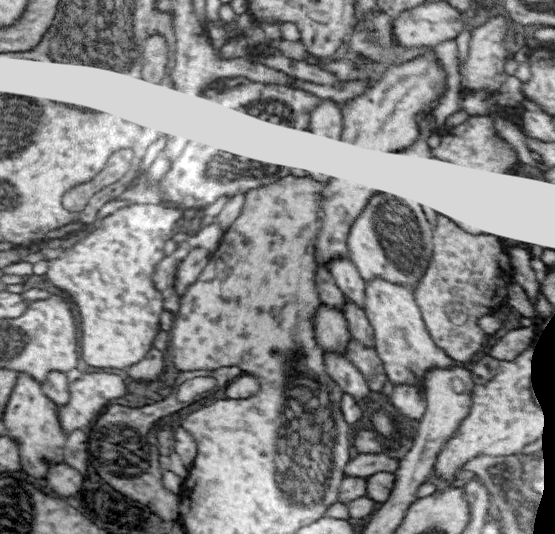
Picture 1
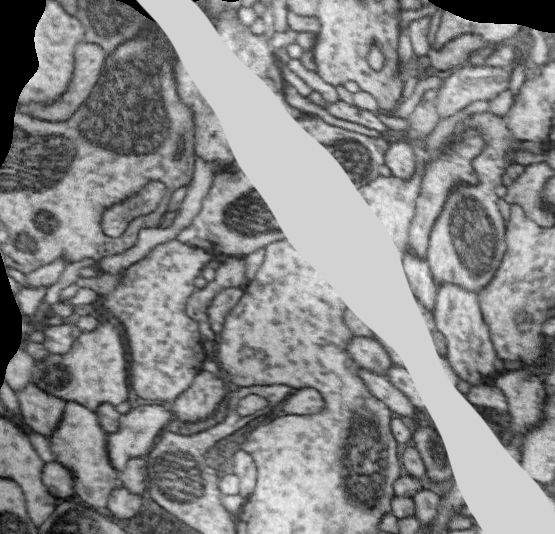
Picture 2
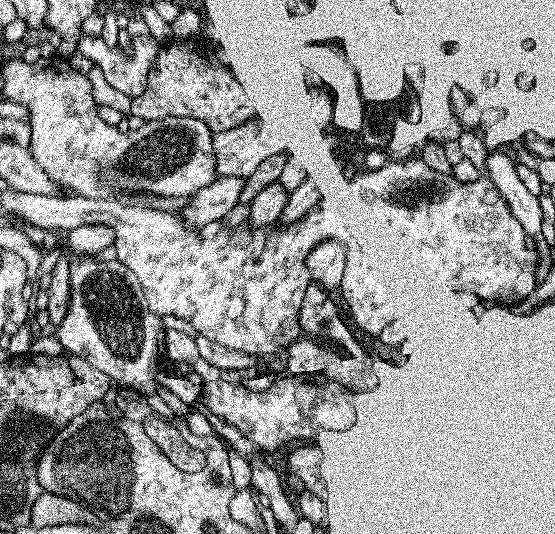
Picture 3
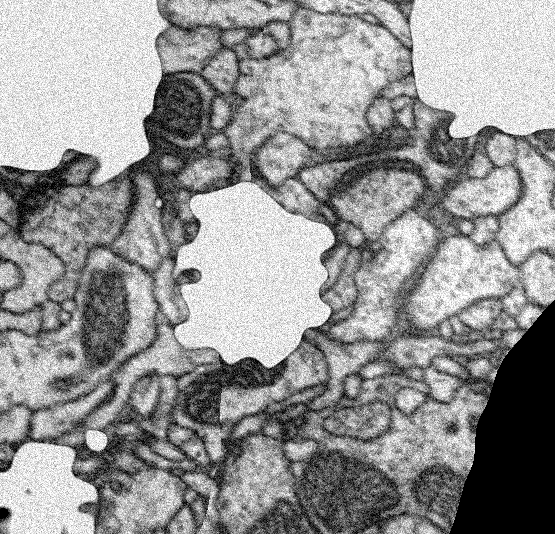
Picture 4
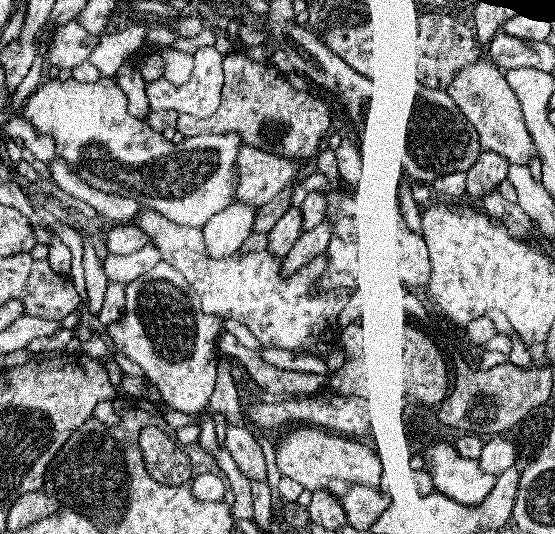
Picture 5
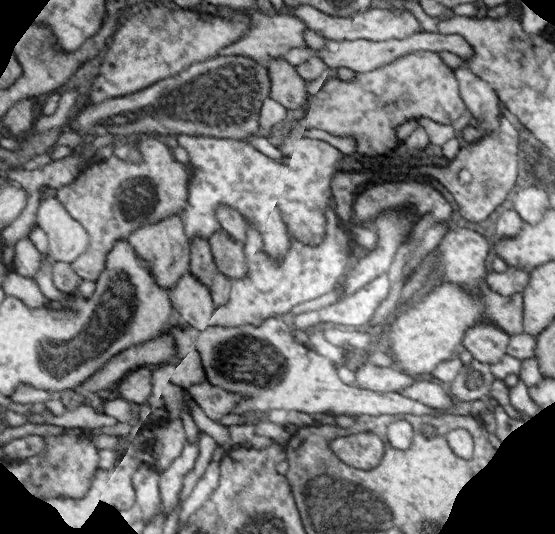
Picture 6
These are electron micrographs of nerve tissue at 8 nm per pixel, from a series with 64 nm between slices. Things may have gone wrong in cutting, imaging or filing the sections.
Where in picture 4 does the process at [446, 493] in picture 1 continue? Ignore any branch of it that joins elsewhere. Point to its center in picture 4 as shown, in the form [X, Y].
[177, 0]

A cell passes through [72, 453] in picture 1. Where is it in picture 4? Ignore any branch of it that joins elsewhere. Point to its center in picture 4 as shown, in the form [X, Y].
[480, 166]

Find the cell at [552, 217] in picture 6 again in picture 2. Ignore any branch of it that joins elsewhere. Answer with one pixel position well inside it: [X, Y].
[137, 430]

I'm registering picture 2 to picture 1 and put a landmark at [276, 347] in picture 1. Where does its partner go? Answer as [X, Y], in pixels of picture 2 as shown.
[323, 371]

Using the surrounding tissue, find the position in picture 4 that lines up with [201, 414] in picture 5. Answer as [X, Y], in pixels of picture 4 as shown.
[337, 372]

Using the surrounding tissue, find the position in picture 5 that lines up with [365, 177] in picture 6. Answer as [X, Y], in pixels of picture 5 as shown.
[422, 305]

